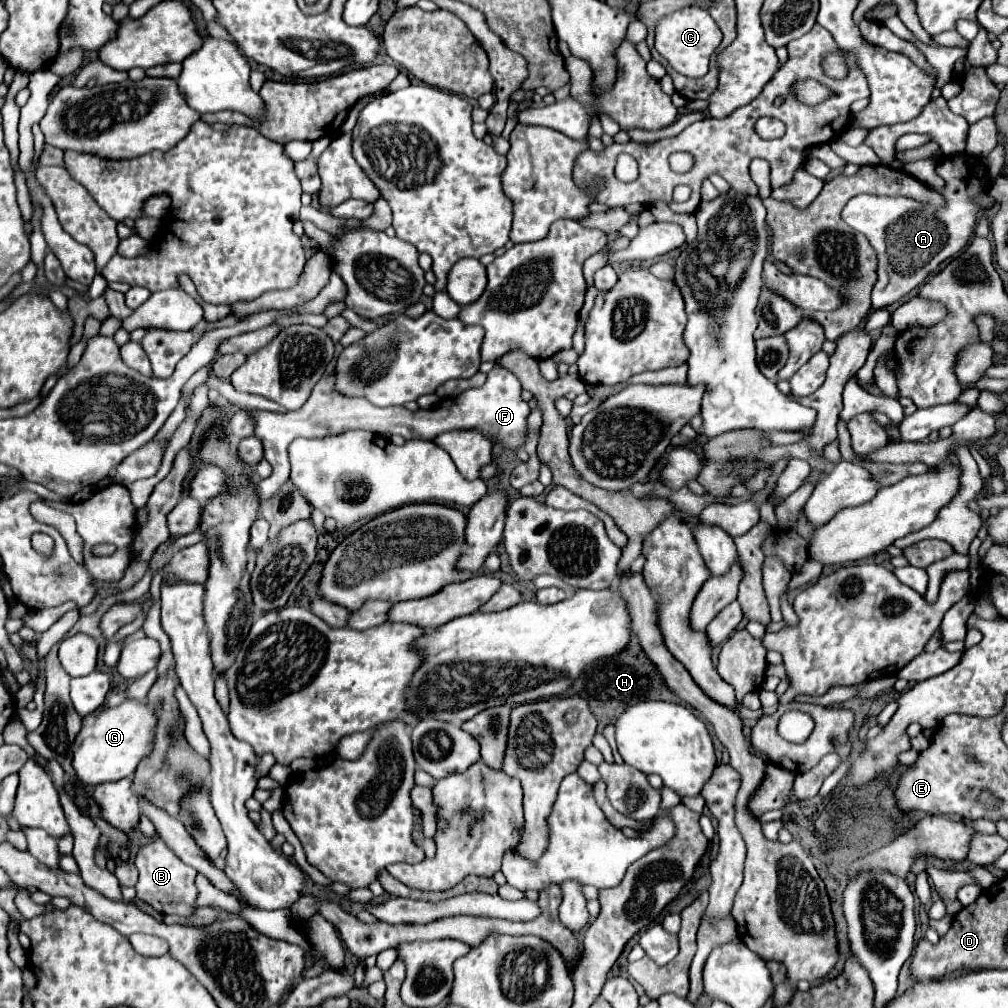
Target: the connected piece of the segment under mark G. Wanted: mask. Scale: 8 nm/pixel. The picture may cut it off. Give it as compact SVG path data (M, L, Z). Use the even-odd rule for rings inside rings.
M126 699L118 707L104 707L98 711L92 725L84 725L72 745L72 767L82 787L100 785L130 777L136 765L150 753L156 729L156 715L146 701Z

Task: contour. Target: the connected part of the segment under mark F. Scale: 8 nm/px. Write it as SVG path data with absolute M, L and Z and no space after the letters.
M494 365L494 369L488 373L488 381L478 389L468 389L460 393L456 399L444 399L440 405L434 405L432 409L418 409L408 411L406 407L374 407L368 403L368 399L360 397L348 397L340 395L336 391L336 373L330 373L328 377L322 377L310 399L304 403L304 407L296 411L286 413L270 413L270 411L250 411L250 415L256 419L256 431L254 435L264 445L264 459L272 465L272 475L258 483L260 501L270 499L282 483L290 475L290 461L288 461L288 445L298 437L326 437L326 435L338 435L350 429L366 429L376 435L402 435L404 439L434 439L440 433L456 431L456 429L476 429L482 431L490 441L500 443L502 449L522 449L526 445L528 437L528 415L530 405L522 401L521 383L508 369Z

